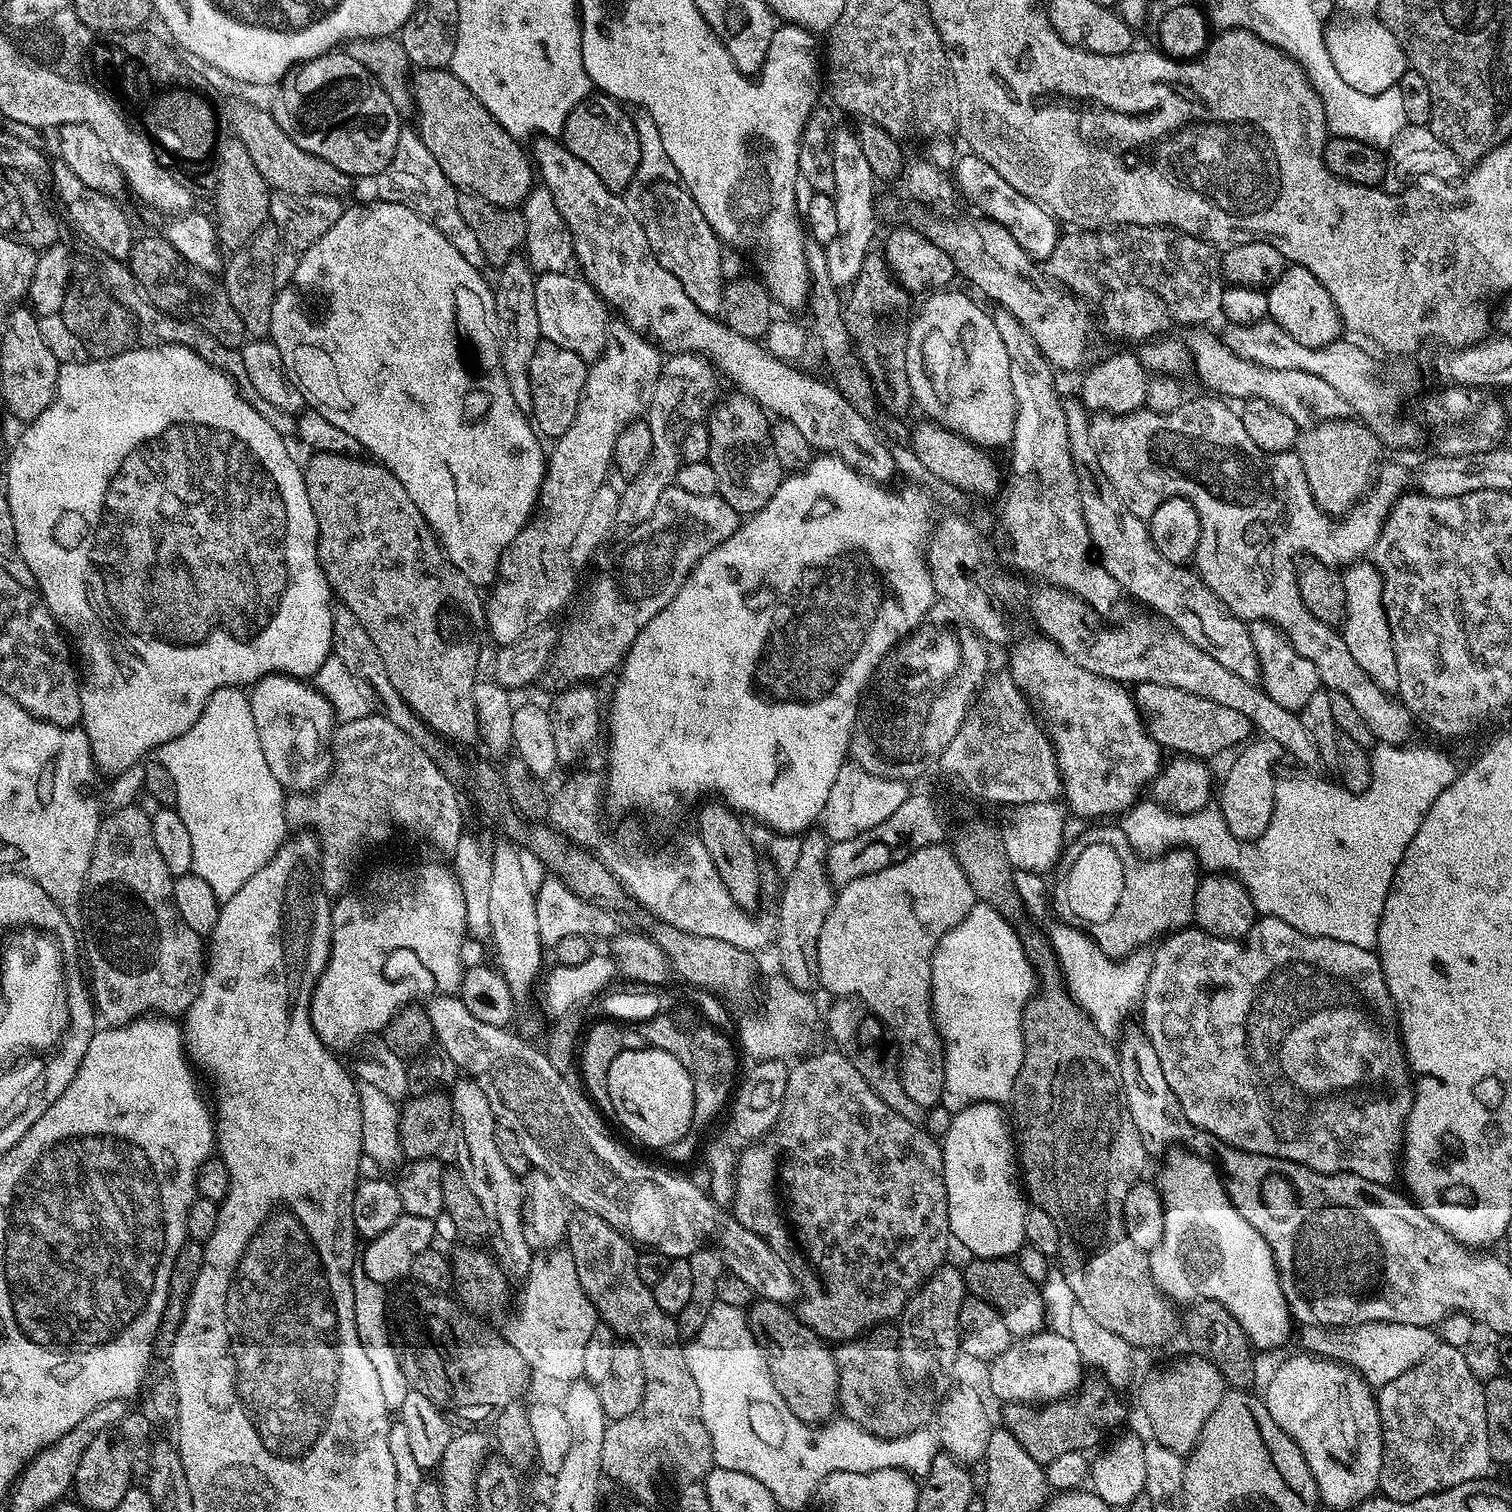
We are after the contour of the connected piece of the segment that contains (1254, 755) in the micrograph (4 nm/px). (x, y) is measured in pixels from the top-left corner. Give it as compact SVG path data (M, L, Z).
M1261 737L1249 741L1236 755L1218 792L1218 803L1223 817L1233 836L1241 841L1253 841L1265 832L1273 816L1276 804L1276 782L1278 772L1274 768L1286 753L1282 746L1273 739Z

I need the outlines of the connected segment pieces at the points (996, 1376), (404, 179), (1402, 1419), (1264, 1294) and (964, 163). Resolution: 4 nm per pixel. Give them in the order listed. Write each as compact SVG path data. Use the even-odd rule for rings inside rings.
M1041 1330L1030 1336L1017 1337L988 1368L991 1392L1001 1403L1026 1402L1033 1404L1059 1400L1075 1393L1084 1380L1084 1363L1076 1344L1065 1333Z
M401 130L394 158L390 158L390 166L386 166L386 170L382 170L380 175L375 177L374 184L375 195L379 199L412 208L424 220L429 220L448 239L450 246L454 246L454 250L458 250L458 254L462 254L462 258L470 262L470 266L478 269L485 267L482 246L478 246L474 230L466 226L466 218L462 218L462 210L458 210L460 192L456 185L450 182L450 178L442 174L442 166L438 166L434 154L426 150L426 146L420 140L419 131L412 130L412 133L408 134L407 131Z
M1437 1343L1433 1351L1413 1369L1380 1386L1375 1397L1380 1415L1380 1433L1384 1439L1379 1491L1394 1502L1412 1502L1423 1495L1467 1486L1471 1480L1481 1479L1488 1464L1493 1463L1486 1430L1484 1384L1470 1372L1463 1351L1454 1345Z
M1176 1152L1165 1162L1158 1187L1164 1199L1164 1213L1168 1215L1168 1248L1180 1248L1180 1244L1184 1244L1184 1264L1188 1264L1188 1268L1184 1268L1184 1278L1192 1280L1192 1288L1196 1291L1203 1292L1204 1300L1224 1304L1257 1349L1278 1347L1294 1325L1286 1303L1285 1285L1284 1288L1280 1285L1278 1262L1272 1257L1268 1239L1248 1221L1241 1209L1239 1212L1232 1205L1215 1166L1200 1156L1183 1156Z
M961 155L957 159L954 167L956 184L960 187L961 194L974 207L982 208L983 215L987 219L1001 224L1006 230L1010 230L1010 234L1018 242L1018 246L1022 246L1022 250L1026 250L1030 259L1045 262L1050 258L1050 254L1053 253L1062 235L1062 228L1057 219L1051 212L1042 210L1042 206L1038 206L1038 202L1018 194L1018 190L1014 190L1014 187L1010 186L1010 183L998 174L998 170L994 170L994 166L990 166L979 156L965 155Z

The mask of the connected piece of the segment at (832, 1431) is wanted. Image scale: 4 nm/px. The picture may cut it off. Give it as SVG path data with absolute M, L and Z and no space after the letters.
M716 1302L710 1310L709 1317L706 1318L705 1325L698 1330L696 1336L691 1337L690 1343L686 1348L686 1359L688 1361L688 1369L694 1378L694 1382L698 1386L698 1394L700 1395L700 1417L706 1426L706 1430L710 1434L710 1442L712 1443L712 1459L715 1467L725 1468L726 1470L738 1470L742 1474L750 1474L750 1478L758 1478L758 1482L762 1482L762 1486L766 1486L766 1490L770 1490L773 1501L784 1508L804 1508L809 1503L813 1503L816 1495L816 1489L828 1474L834 1471L856 1471L856 1472L873 1472L874 1470L882 1470L883 1468L899 1468L916 1478L927 1476L930 1466L934 1462L934 1458L941 1451L939 1439L935 1431L928 1432L920 1426L913 1427L912 1431L907 1432L905 1436L889 1438L886 1436L875 1436L873 1432L867 1432L862 1426L858 1426L852 1420L843 1418L833 1418L823 1426L813 1426L803 1424L800 1419L790 1410L790 1406L785 1402L782 1394L772 1381L772 1375L768 1369L768 1360L764 1357L764 1349L760 1347L759 1341L755 1339L749 1328L749 1317L746 1315L743 1307L723 1302Z

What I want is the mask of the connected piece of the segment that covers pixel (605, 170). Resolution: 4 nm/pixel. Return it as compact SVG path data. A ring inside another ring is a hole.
M581 106L573 109L568 117L571 121L571 128L564 128L562 133L562 141L569 152L580 158L584 164L588 164L596 174L602 179L604 185L609 191L623 191L624 187L628 187L633 183L641 158L641 144L638 142L637 130L633 117L624 112L624 126L618 122L616 114L612 116L614 121L608 120L604 124L604 128L596 128L602 126L601 120L594 117L592 111L583 109ZM576 122L589 122L589 124L576 124Z

